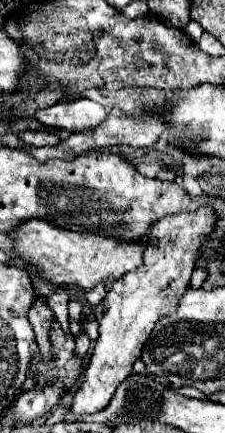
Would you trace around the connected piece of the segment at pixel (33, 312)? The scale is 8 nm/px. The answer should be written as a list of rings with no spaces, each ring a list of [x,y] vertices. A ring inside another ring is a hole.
[[[38,299],[32,309],[30,309],[30,323],[36,329],[36,341],[38,341],[38,349],[40,349],[40,357],[42,359],[50,359],[52,353],[52,345],[48,339],[48,331],[50,331],[50,321],[54,319],[52,309],[46,305],[44,299]]]

